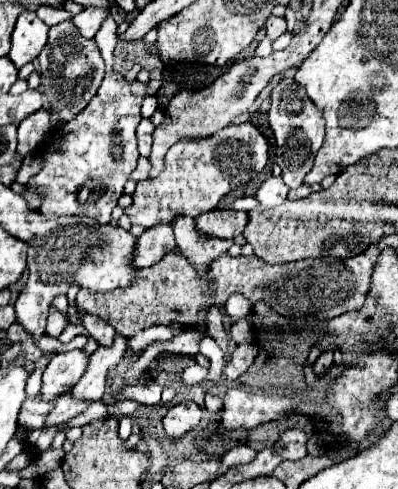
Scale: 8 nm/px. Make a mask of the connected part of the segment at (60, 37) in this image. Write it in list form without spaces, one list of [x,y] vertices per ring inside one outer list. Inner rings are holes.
[[[61,22],[49,30],[49,42],[39,54],[39,68],[41,92],[45,94],[51,112],[49,130],[61,130],[67,122],[71,122],[95,96],[105,74],[105,62],[95,40],[75,36],[73,22]]]

